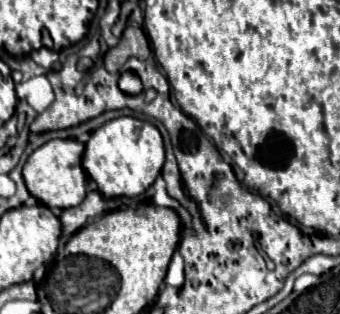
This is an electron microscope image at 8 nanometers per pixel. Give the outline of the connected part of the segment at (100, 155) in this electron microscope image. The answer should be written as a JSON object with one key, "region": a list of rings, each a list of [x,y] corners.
{"region":[[[118,117],[98,127],[82,153],[82,169],[104,199],[142,195],[160,175],[162,165],[164,141],[160,131],[152,123],[134,117]]]}

